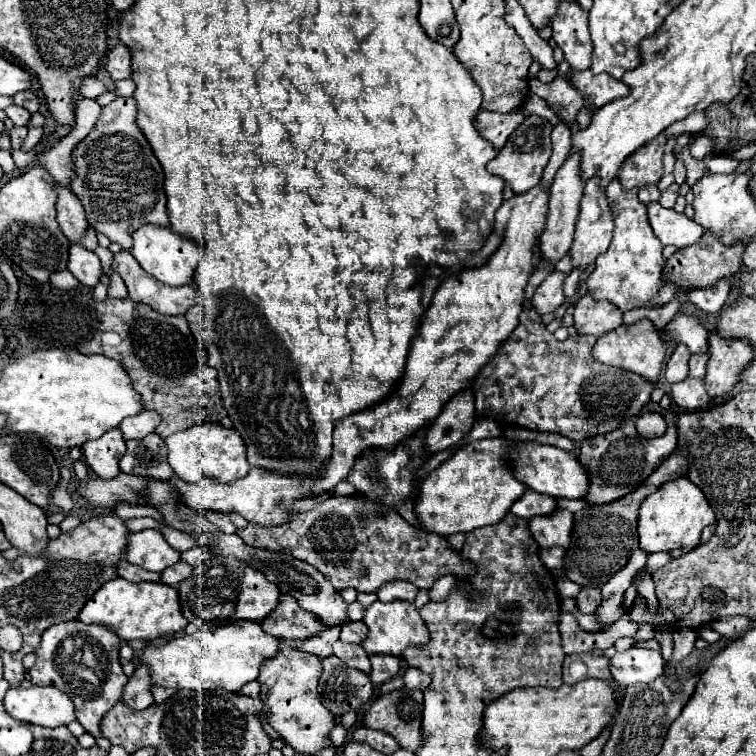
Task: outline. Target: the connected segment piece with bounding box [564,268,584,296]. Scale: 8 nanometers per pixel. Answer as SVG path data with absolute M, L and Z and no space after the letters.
M574 268L574 270L566 276L566 284L564 284L564 294L566 294L566 296L572 296L572 294L576 292L578 278L580 278L582 272L584 272L584 268Z

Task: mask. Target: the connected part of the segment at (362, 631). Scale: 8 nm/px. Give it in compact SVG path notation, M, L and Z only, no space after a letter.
M346 622L340 626L340 638L344 642L354 642L354 644L360 644L362 638L366 636L366 626L362 622Z

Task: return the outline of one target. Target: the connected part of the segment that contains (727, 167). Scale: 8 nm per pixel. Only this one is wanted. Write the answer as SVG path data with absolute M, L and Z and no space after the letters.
M712 152L702 162L706 164L706 168L710 172L718 172L718 174L728 174L738 166L738 160L732 160L732 158L726 158L726 156L718 156L718 154L712 154Z

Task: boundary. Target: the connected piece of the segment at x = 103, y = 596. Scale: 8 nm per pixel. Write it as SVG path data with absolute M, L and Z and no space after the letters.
M124 578L106 582L82 608L78 620L84 624L102 624L122 640L156 640L166 634L178 634L188 624L180 612L176 588L156 582L134 584Z

